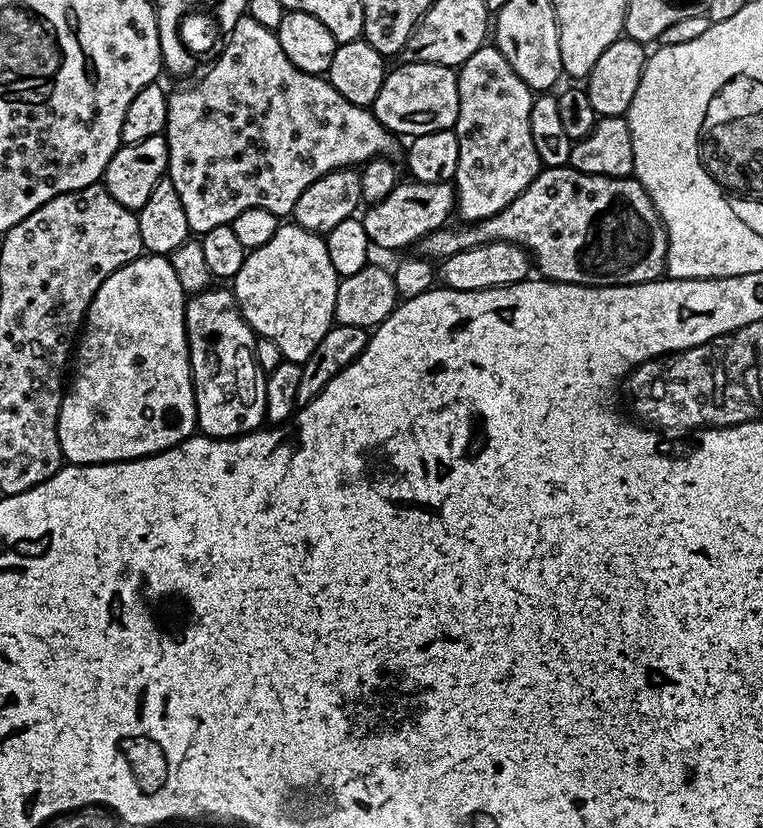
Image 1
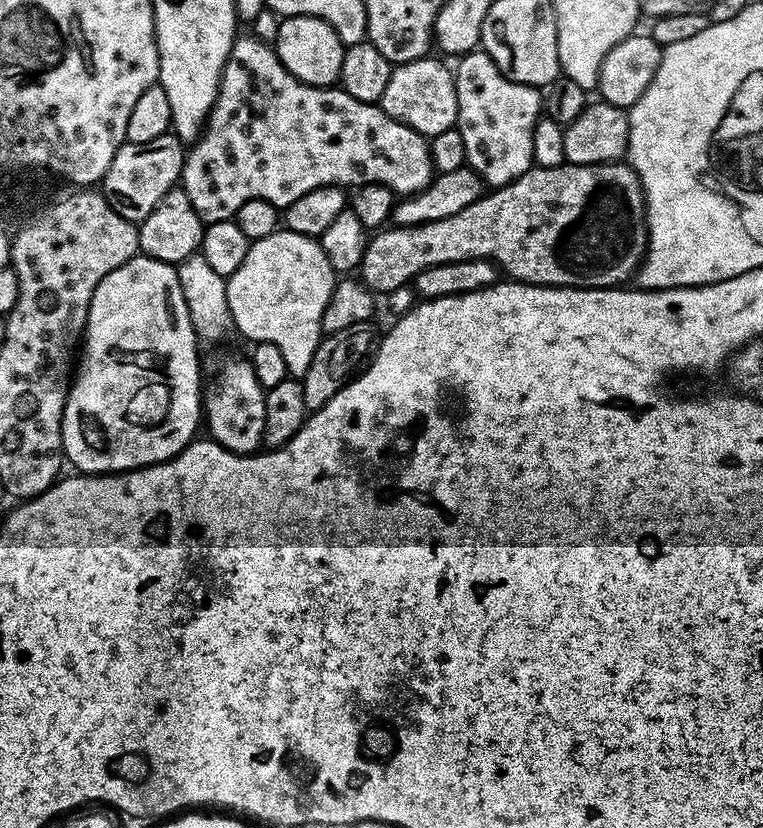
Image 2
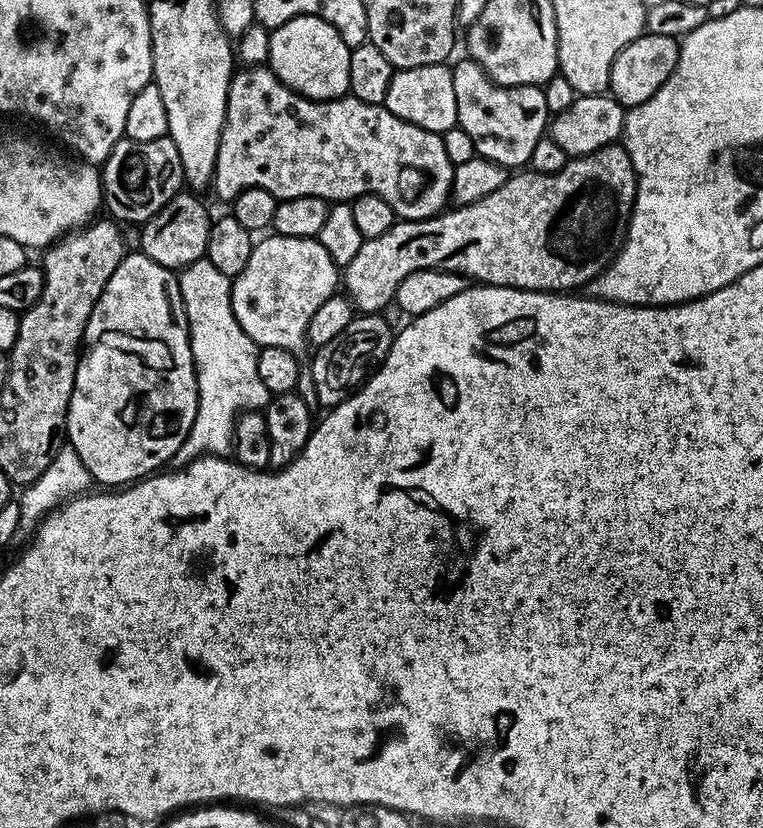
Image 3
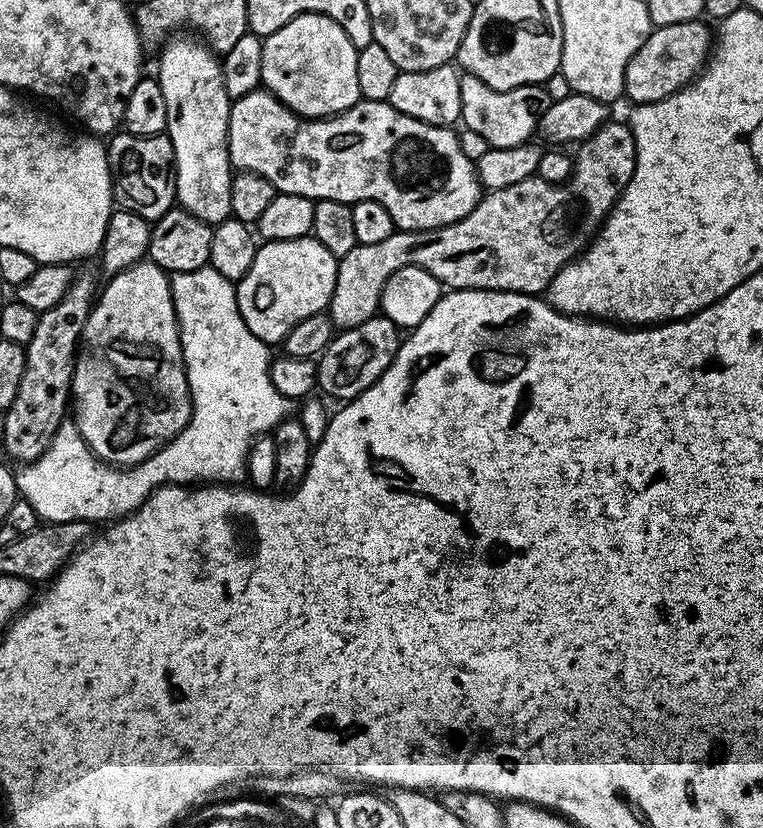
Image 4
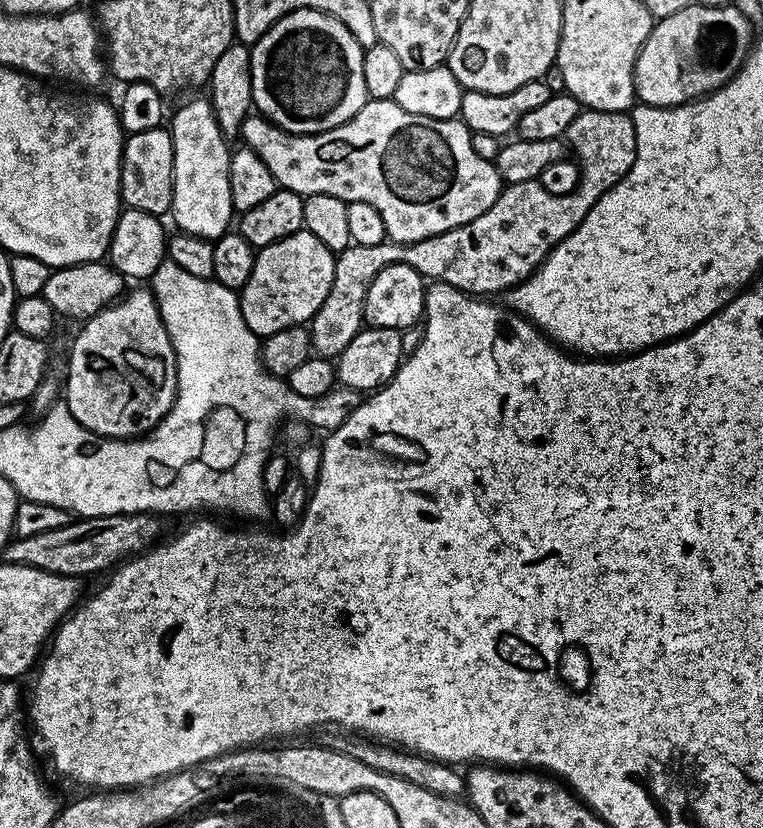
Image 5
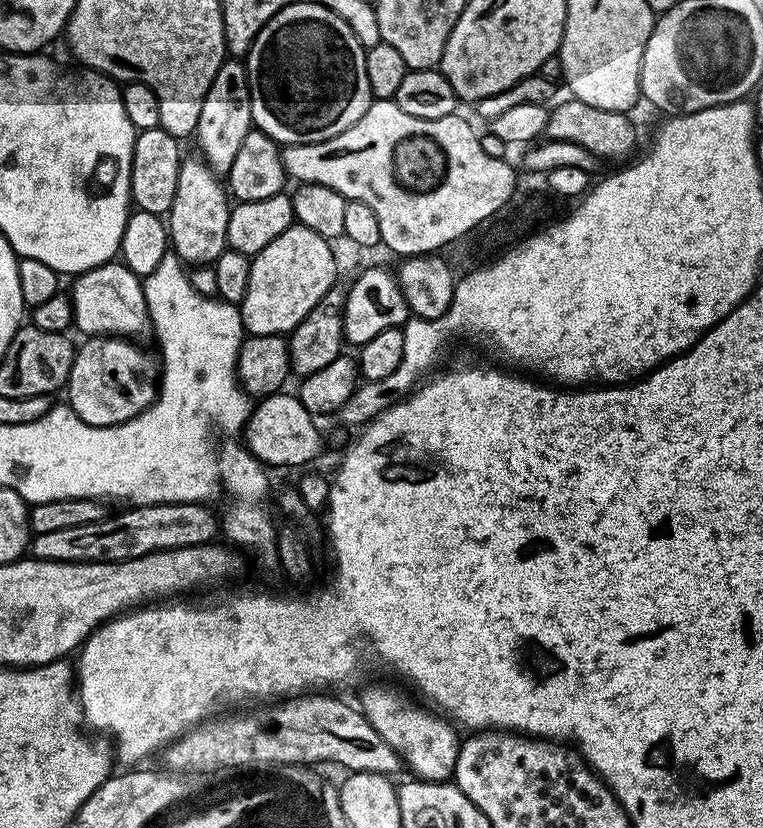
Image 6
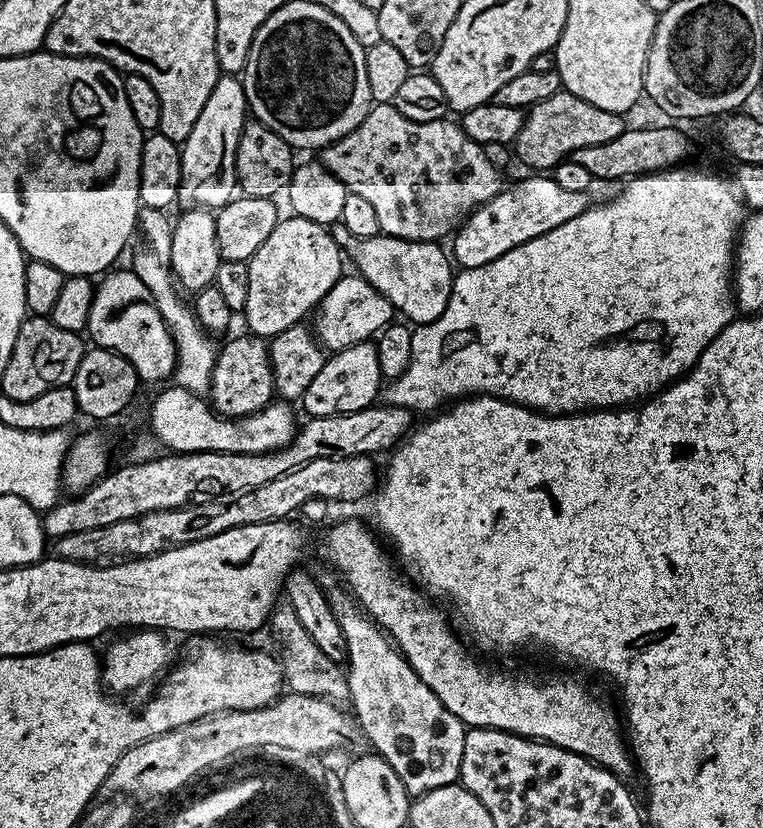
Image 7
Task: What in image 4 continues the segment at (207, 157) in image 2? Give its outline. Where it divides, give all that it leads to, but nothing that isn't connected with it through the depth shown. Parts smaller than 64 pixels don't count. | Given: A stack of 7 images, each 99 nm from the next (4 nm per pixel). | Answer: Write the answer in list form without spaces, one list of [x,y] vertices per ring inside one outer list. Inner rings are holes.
[[[259,87],[255,88],[250,94],[242,94],[242,98],[232,100],[230,122],[228,123],[228,149],[230,150],[230,162],[233,169],[241,172],[253,172],[262,178],[266,178],[266,182],[275,186],[277,193],[298,194],[310,198],[314,202],[337,200],[343,204],[351,205],[363,200],[382,202],[382,206],[386,206],[387,212],[390,213],[390,218],[394,218],[399,231],[421,232],[422,230],[441,228],[447,224],[458,223],[462,218],[466,218],[466,214],[470,214],[470,210],[474,210],[474,206],[479,202],[482,195],[480,179],[476,176],[476,165],[470,158],[466,158],[466,154],[462,154],[459,135],[452,131],[451,127],[442,124],[427,124],[418,118],[410,118],[406,114],[394,110],[394,106],[389,104],[387,100],[365,100],[363,98],[354,106],[350,106],[350,110],[339,112],[336,116],[327,116],[324,120],[306,120],[304,117],[291,112],[274,93]]]

